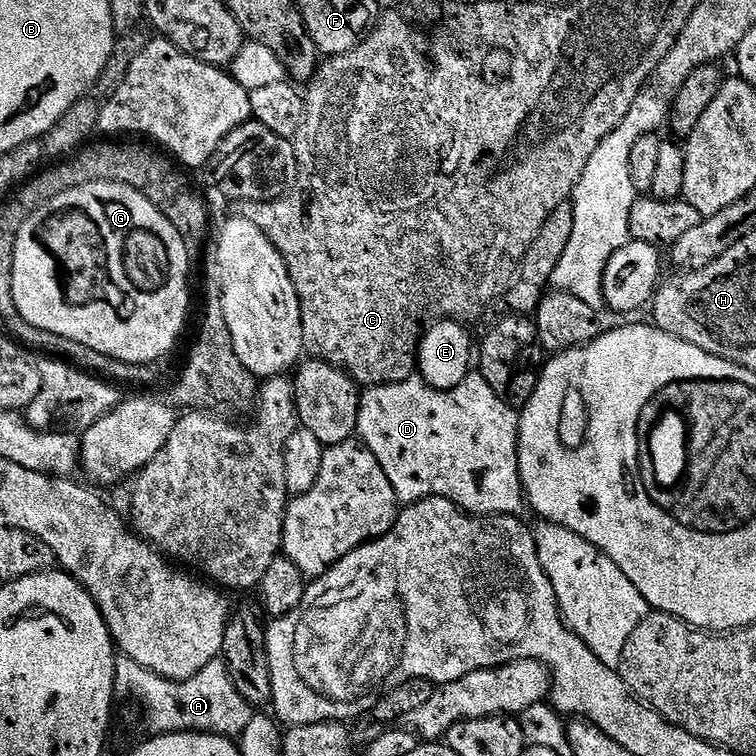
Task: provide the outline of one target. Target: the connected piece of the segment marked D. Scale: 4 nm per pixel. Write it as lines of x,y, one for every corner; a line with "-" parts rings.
470,374
449,392
431,388
423,378
367,389
360,397
356,431
359,443
378,458
378,466
382,466
386,478
390,478
390,486
394,486
394,494
401,505
441,496
477,518
516,516
519,508
525,507
518,466
520,417
517,409
494,394
482,375

